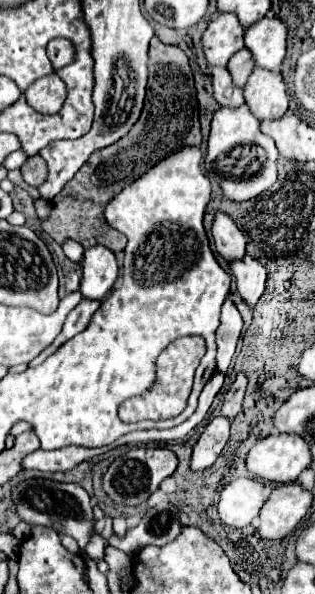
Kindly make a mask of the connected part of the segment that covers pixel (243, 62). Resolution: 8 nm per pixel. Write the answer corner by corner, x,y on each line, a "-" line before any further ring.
241,48
237,54
233,54
231,60
229,60
229,64
227,64
227,70
229,70
229,74
233,78
233,84
237,88
245,86
245,82
251,76
253,68
255,68
255,62
253,62
249,50
245,50
245,48

